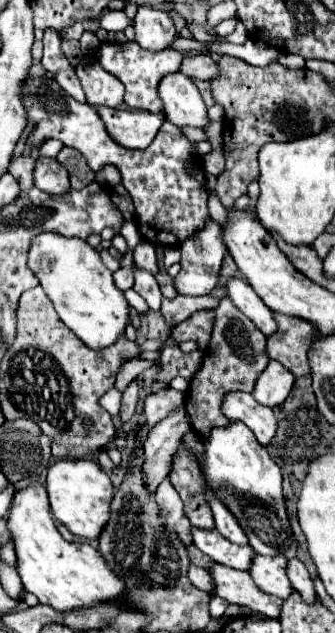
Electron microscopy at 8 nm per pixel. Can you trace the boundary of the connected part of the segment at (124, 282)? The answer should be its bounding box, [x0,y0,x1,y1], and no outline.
[113,267,133,291]

